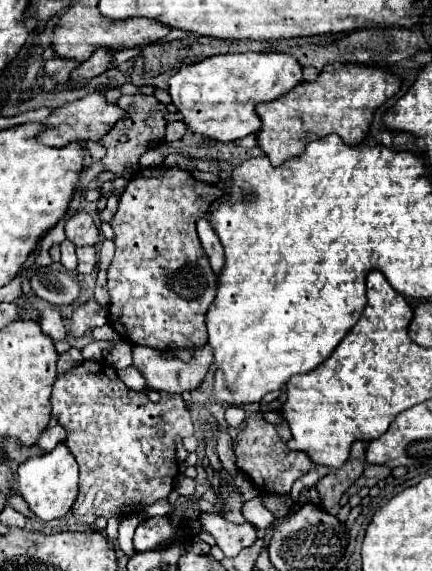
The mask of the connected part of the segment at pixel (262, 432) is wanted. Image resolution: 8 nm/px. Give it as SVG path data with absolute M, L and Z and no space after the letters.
M256 412L240 428L238 442L234 446L238 458L236 460L238 470L244 472L262 494L280 494L280 496L290 494L294 480L298 480L314 466L306 454L288 450L286 446L288 440L290 440L290 430L282 412Z

